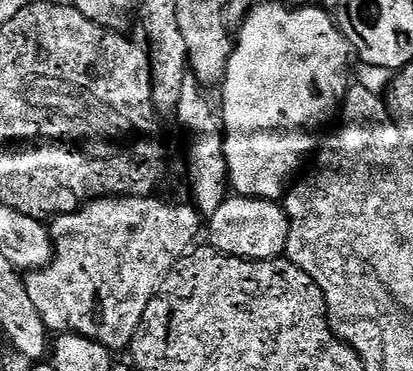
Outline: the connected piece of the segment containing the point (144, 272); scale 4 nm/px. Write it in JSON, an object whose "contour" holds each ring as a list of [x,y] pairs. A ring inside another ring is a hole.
{"contour":[[[156,195],[150,197],[100,197],[96,201],[85,203],[78,211],[57,217],[51,222],[50,232],[54,250],[52,261],[45,269],[31,270],[24,277],[24,286],[26,291],[30,291],[30,299],[34,302],[34,308],[38,311],[38,315],[42,315],[42,323],[46,323],[46,327],[53,334],[77,333],[113,351],[119,351],[119,349],[127,350],[131,346],[134,335],[142,323],[142,315],[146,311],[150,299],[154,299],[154,295],[160,290],[161,283],[168,277],[168,273],[177,262],[187,256],[187,253],[193,248],[194,239],[199,231],[201,234],[204,227],[202,215],[194,205],[187,202],[185,204],[168,203],[159,201],[158,198],[159,196]]]}

